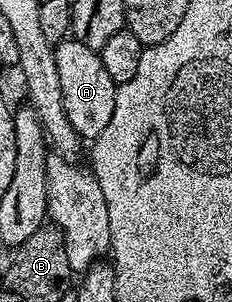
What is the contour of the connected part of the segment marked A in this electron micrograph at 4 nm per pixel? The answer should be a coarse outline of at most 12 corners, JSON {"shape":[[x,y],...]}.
{"shape":[[76,40],[53,56],[63,108],[82,140],[115,112],[118,83]]}

